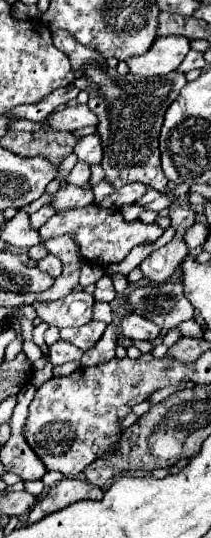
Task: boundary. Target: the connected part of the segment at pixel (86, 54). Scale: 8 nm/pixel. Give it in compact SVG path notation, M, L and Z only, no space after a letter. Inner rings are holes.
M65 29L53 31L53 43L71 59L77 77L75 85L89 91L87 105L99 119L97 133L103 143L101 167L105 171L107 183L111 183L113 189L121 189L127 183L141 181L157 191L163 191L167 177L163 175L159 161L159 131L167 107L175 101L183 85L187 83L185 75L177 71L171 71L163 77L139 77L131 73L117 75L115 69L107 65L103 55L77 43L75 37L71 37Z

